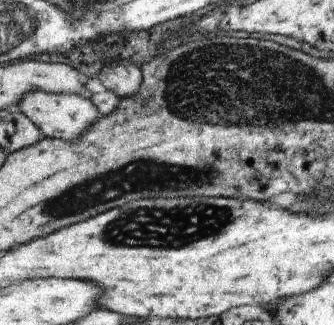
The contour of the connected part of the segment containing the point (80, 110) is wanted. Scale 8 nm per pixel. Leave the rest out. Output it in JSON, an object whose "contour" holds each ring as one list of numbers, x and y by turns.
{"contour":[[31,91,30,94,23,95,17,109,23,111,40,128,45,137,66,141,81,139,101,116,95,104,87,96,79,93]]}

